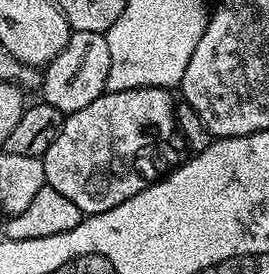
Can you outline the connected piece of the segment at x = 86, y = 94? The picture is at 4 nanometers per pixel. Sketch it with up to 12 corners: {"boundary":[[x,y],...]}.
{"boundary":[[71,32],[43,70],[41,100],[65,115],[107,90],[107,36]]}

